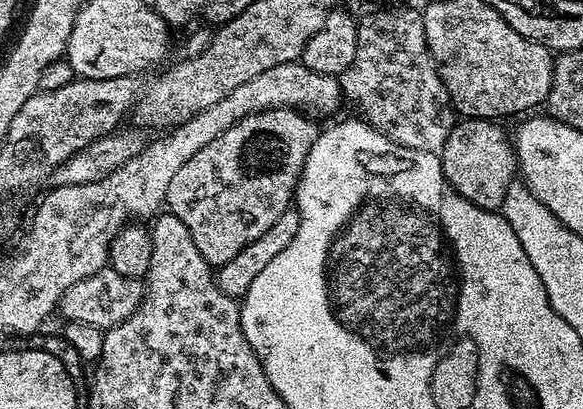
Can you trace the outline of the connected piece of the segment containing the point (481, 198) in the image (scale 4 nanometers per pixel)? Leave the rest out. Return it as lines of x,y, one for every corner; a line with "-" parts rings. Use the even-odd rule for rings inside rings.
460,120
449,131
441,150
443,174
448,183
462,197
477,207
492,211
502,210
507,188
517,177
517,162
509,137
503,134
502,124
495,121

